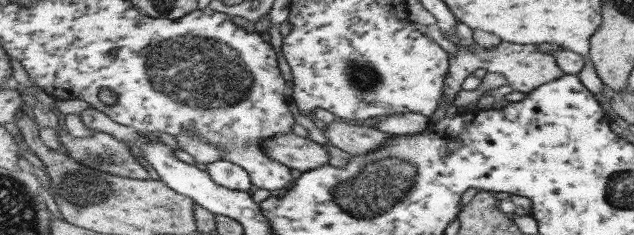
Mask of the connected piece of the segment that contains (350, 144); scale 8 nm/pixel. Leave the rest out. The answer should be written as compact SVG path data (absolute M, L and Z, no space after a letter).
M336 120L326 124L323 132L331 145L335 145L353 156L377 150L377 148L383 147L383 144L387 144L389 138L393 138L393 135L383 133L377 128L351 125Z

